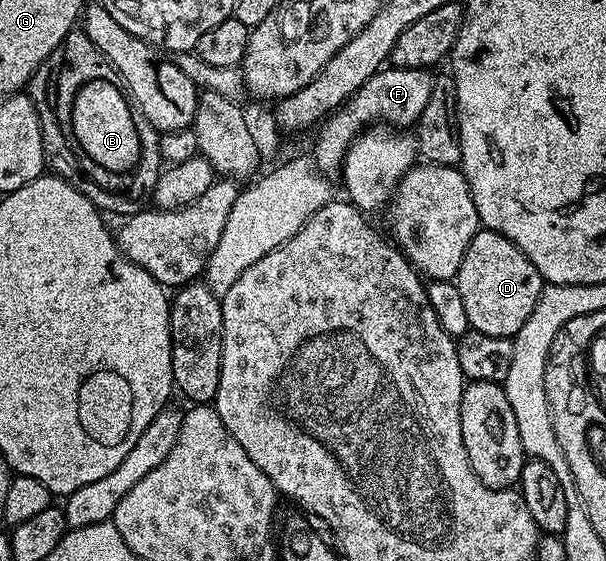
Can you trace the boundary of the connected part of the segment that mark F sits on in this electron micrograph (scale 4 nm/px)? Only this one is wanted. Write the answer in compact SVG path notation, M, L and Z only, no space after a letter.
M382 67L316 129L317 141L311 151L315 167L325 176L336 177L345 162L347 150L370 125L386 124L394 130L412 129L423 114L423 106L427 106L427 98L431 98L434 83L434 73L427 68Z

